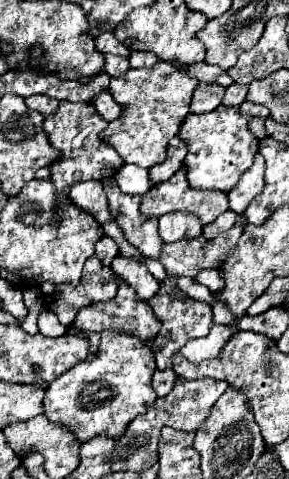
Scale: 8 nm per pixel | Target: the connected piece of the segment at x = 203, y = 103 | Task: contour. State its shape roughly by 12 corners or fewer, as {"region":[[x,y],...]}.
{"region":[[200,83],[190,113],[206,113],[222,101],[224,87]]}

